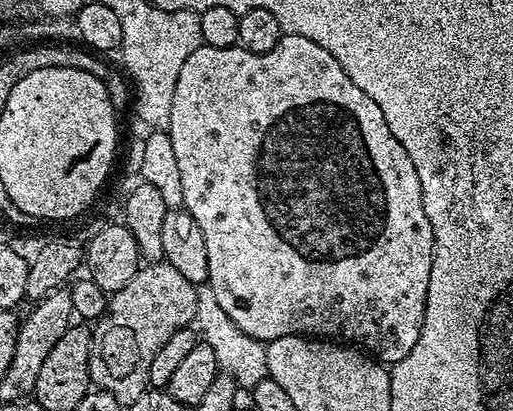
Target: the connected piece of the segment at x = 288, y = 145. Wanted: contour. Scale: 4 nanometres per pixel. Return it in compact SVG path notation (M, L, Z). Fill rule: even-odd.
M283 33L272 52L263 54L248 52L239 45L228 48L212 48L205 44L198 46L180 68L176 92L172 96L168 133L184 187L182 206L192 216L192 220L200 224L200 232L204 232L204 244L208 247L206 282L236 328L262 343L293 334L317 336L322 340L341 340L361 348L383 364L404 360L404 356L416 348L416 340L420 340L420 328L424 324L428 276L432 276L434 251L432 224L428 224L428 216L424 216L420 176L416 176L416 168L412 168L408 152L400 148L400 140L392 136L392 128L388 128L388 120L384 120L380 104L376 104L376 100L371 100L362 89L352 84L352 80L348 80L348 72L340 68L332 52L320 48L320 44L312 44L312 40L304 36L287 33Z

